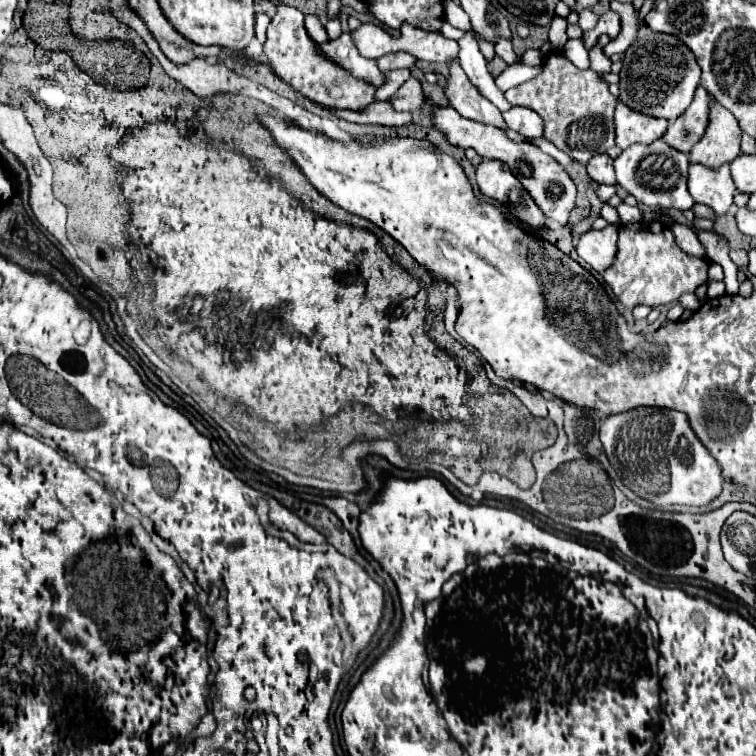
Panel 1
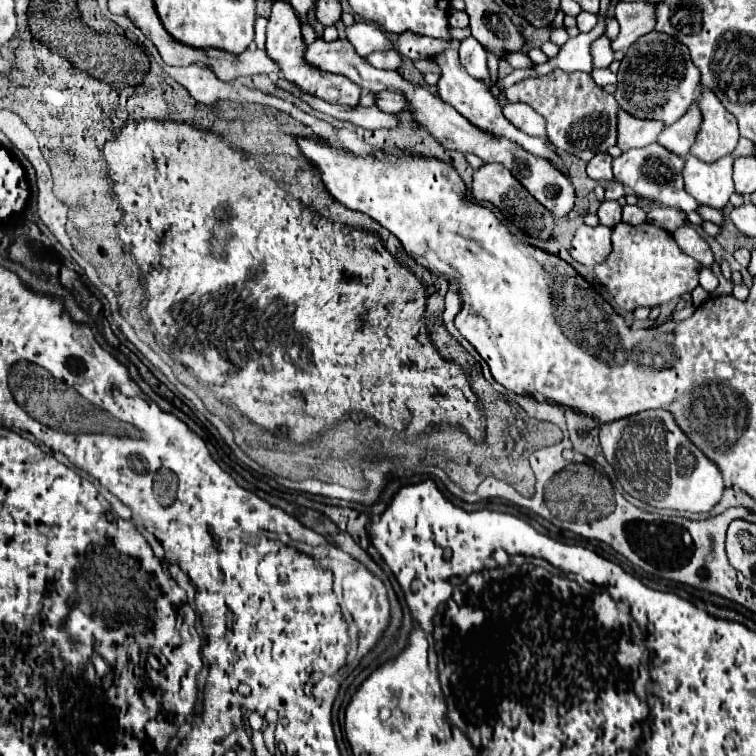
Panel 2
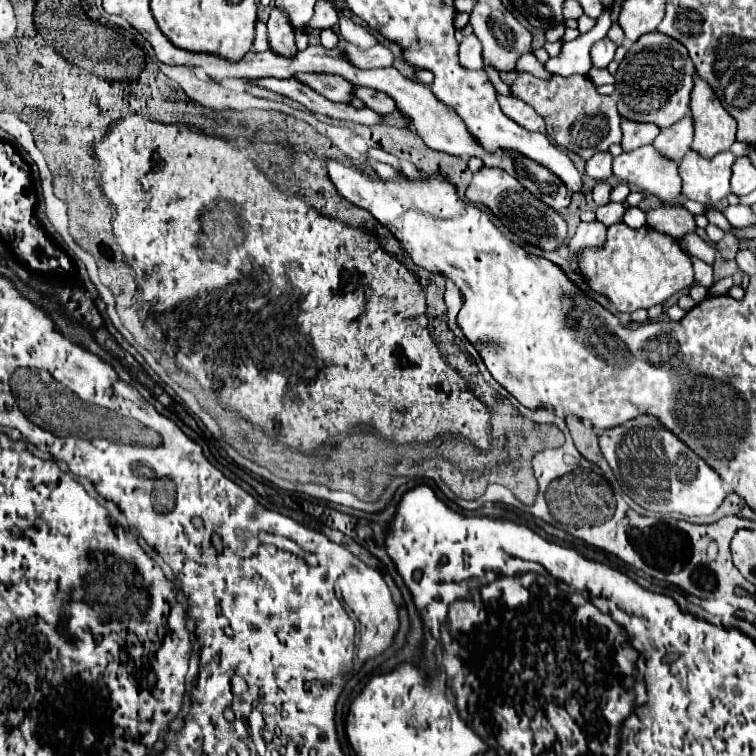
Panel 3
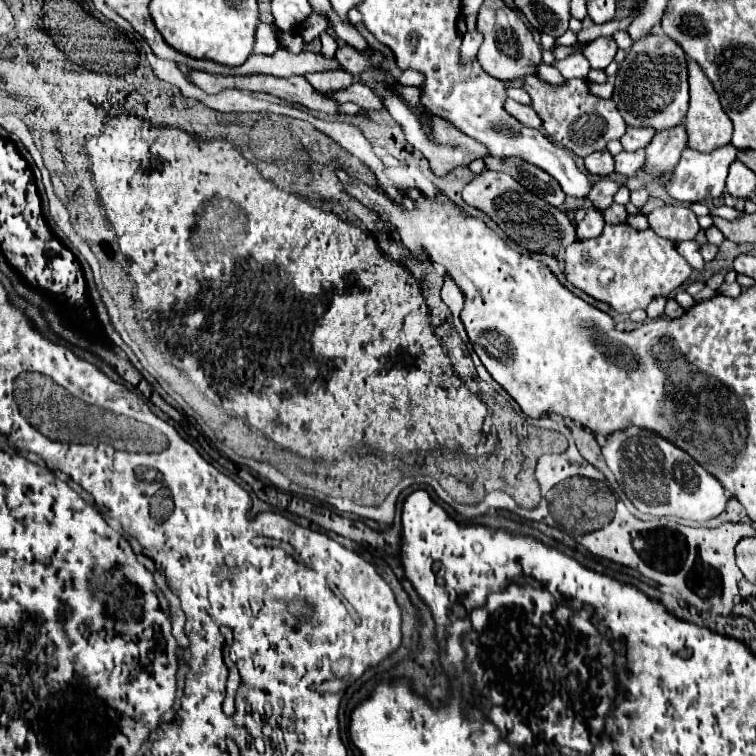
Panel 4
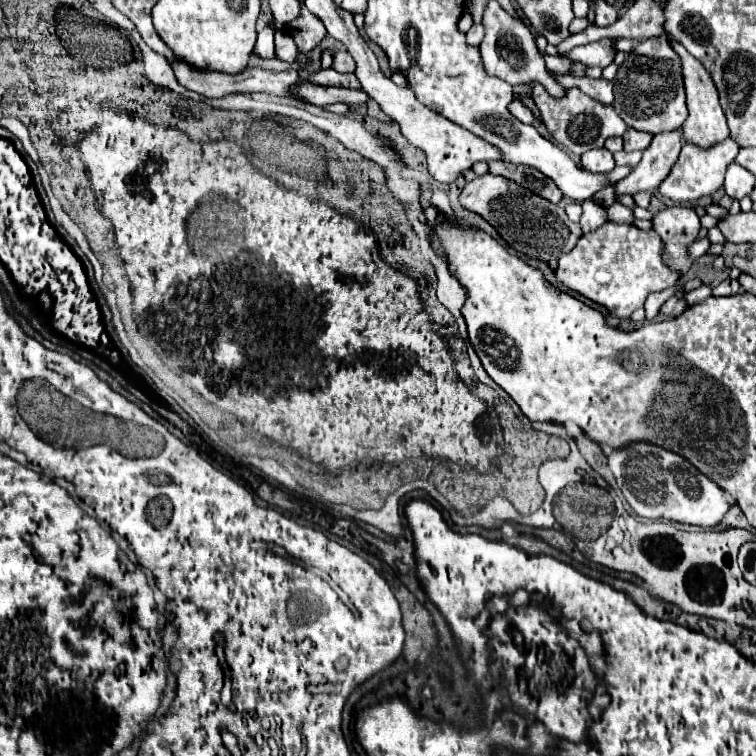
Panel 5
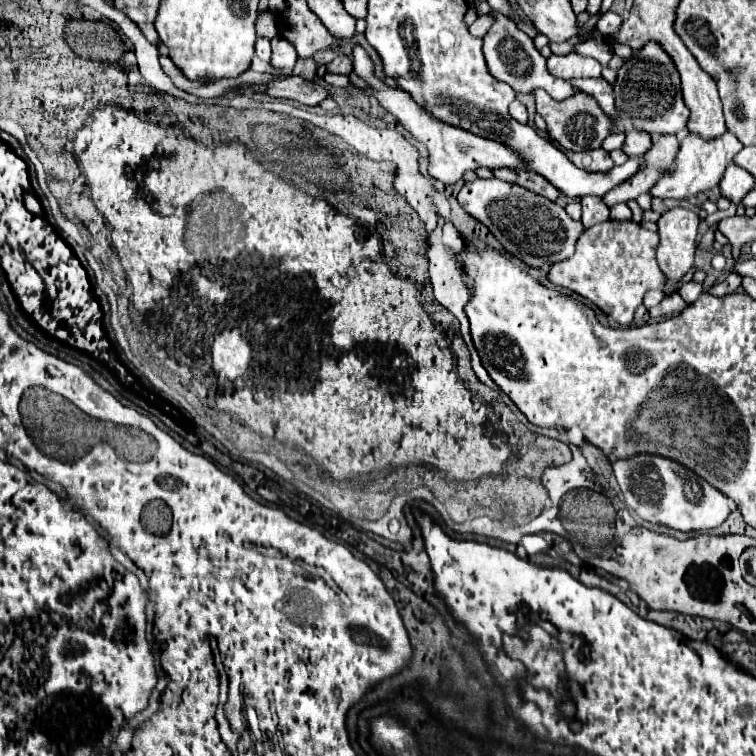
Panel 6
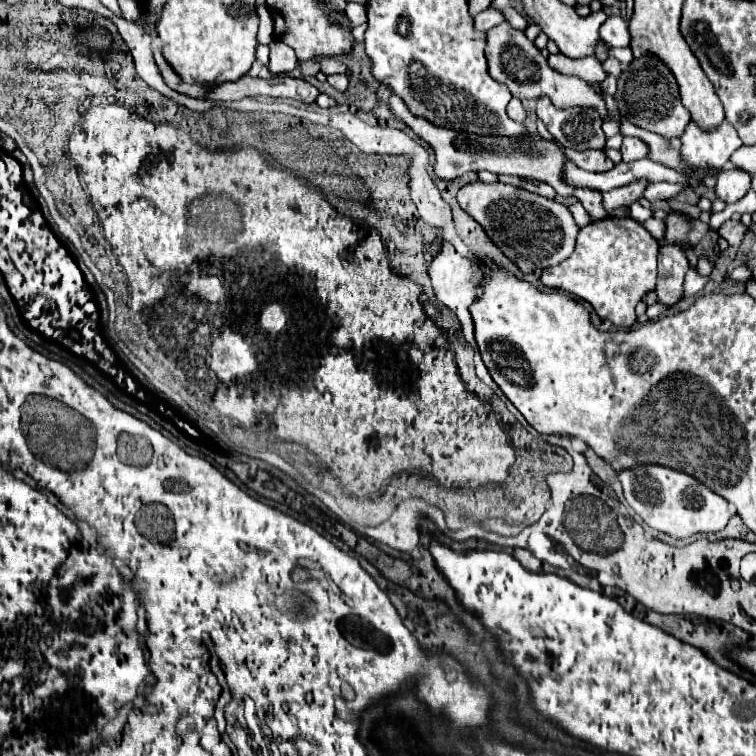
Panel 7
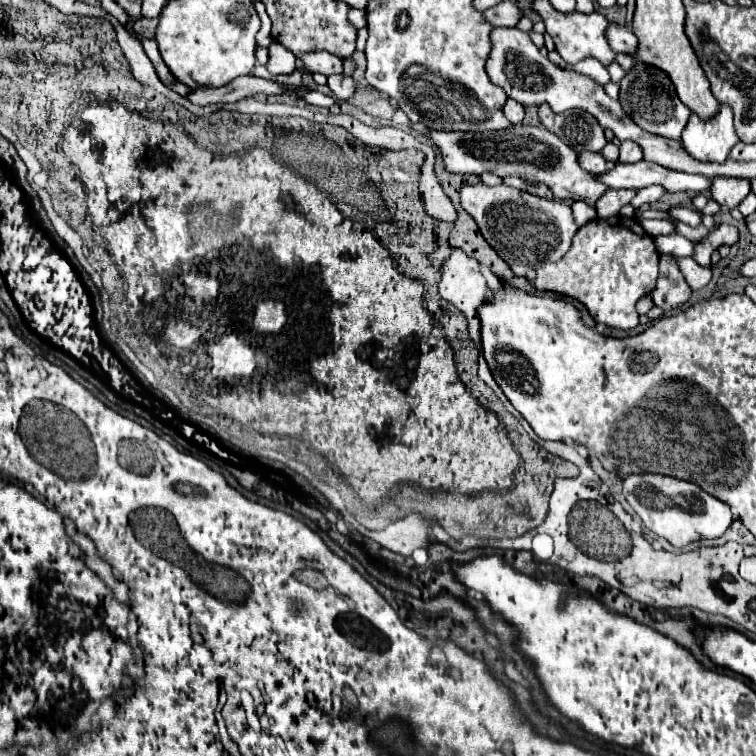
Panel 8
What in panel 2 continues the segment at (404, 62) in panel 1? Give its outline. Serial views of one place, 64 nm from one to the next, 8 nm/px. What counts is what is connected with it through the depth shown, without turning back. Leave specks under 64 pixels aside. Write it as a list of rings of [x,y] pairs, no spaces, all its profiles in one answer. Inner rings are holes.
[[[382,52],[382,54],[369,54],[366,57],[368,62],[372,62],[372,66],[375,68],[380,68],[380,70],[398,70],[400,66],[402,66],[402,56],[400,54],[396,54],[396,52],[392,52],[392,54],[386,54],[386,52]]]

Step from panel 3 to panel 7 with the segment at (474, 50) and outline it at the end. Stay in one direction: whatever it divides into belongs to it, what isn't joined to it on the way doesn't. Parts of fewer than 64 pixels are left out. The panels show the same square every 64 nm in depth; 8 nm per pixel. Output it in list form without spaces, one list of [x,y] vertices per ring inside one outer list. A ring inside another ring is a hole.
[[[486,8],[484,12],[480,12],[476,18],[474,18],[474,28],[478,32],[488,32],[490,28],[494,28],[496,24],[504,22],[504,16],[500,10],[494,10],[494,8]]]

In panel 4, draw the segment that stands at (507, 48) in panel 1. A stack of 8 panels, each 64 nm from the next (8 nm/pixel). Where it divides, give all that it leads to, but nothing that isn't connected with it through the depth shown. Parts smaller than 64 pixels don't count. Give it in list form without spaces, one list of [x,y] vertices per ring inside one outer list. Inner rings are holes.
[[[540,62],[540,64],[536,66],[536,74],[538,74],[542,80],[550,82],[550,84],[562,84],[562,82],[566,80],[566,78],[562,78],[562,74],[560,74],[556,68],[546,66],[544,62]]]

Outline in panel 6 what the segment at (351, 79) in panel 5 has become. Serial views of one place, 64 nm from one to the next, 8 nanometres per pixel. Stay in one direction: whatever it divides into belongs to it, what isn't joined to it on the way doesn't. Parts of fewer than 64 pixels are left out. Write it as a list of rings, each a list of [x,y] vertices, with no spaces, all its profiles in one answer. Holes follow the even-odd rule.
[[[326,72],[322,80],[326,84],[330,84],[330,86],[334,86],[334,88],[348,88],[348,86],[352,86],[352,80],[348,76],[338,76],[338,74],[330,74],[330,72]]]

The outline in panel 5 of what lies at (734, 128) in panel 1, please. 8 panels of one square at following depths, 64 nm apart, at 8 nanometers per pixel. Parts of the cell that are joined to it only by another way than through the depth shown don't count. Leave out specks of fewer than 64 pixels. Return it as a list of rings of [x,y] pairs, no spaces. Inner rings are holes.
[[[672,40],[672,46],[676,48],[676,52],[682,58],[682,72],[684,72],[684,84],[686,84],[686,102],[688,102],[688,112],[690,112],[684,126],[682,126],[684,140],[688,144],[694,144],[694,146],[700,146],[700,148],[710,148],[714,144],[720,144],[722,140],[726,140],[730,136],[730,130],[728,130],[726,116],[724,116],[724,112],[720,108],[720,102],[718,102],[716,86],[714,86],[712,78],[708,76],[708,72],[704,70],[704,66],[694,56],[690,56],[674,40]]]

